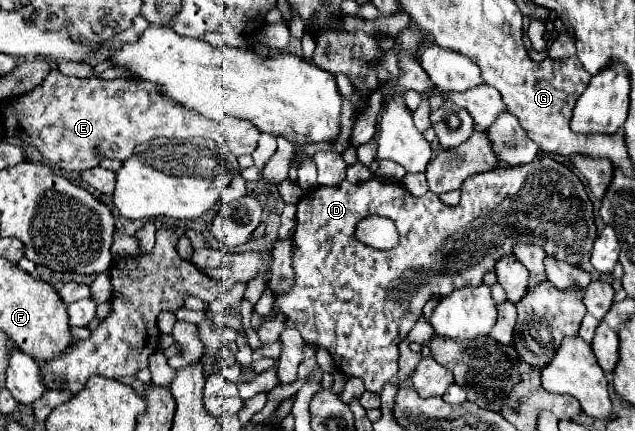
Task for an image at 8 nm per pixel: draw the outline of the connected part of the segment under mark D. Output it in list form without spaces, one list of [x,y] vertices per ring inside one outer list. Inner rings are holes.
[[[550,157],[534,159],[530,165],[496,167],[486,173],[470,175],[462,183],[460,203],[454,207],[444,205],[438,195],[430,191],[422,197],[414,197],[398,183],[382,183],[378,179],[364,183],[342,181],[334,187],[316,187],[298,201],[296,223],[296,251],[292,257],[296,273],[294,285],[276,295],[266,319],[280,311],[286,317],[286,325],[298,329],[306,343],[324,347],[330,355],[334,351],[334,363],[340,371],[346,377],[362,379],[366,391],[376,395],[380,395],[384,383],[396,377],[398,345],[408,337],[430,297],[444,297],[464,285],[480,285],[484,273],[490,271],[502,255],[512,255],[512,245],[518,241],[538,245],[548,255],[576,265],[590,253],[596,237],[594,215],[584,185],[566,165]],[[370,215],[384,215],[394,221],[400,235],[394,249],[378,251],[356,239],[354,231],[358,221]]]

